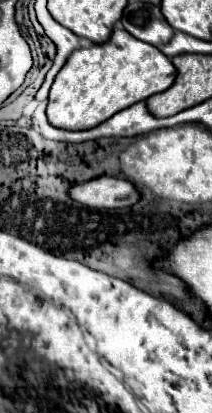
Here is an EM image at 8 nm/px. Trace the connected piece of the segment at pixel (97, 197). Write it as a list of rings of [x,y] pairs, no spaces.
[[[99,176],[69,188],[69,198],[89,208],[125,208],[139,200],[131,182],[111,176]]]

